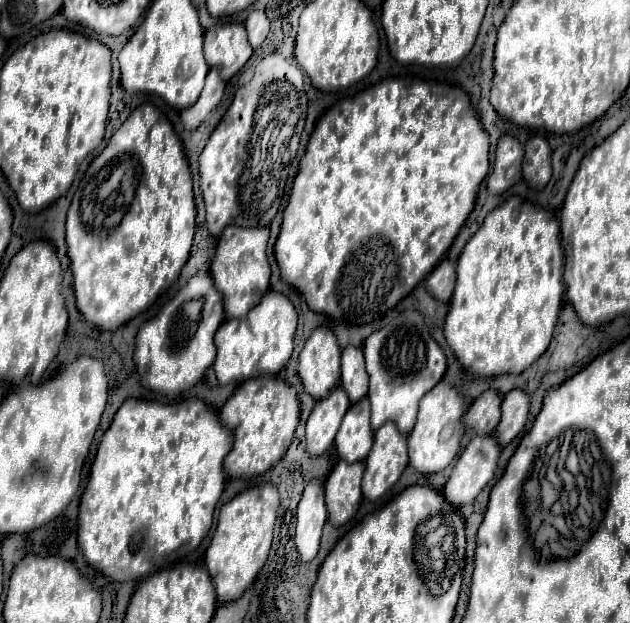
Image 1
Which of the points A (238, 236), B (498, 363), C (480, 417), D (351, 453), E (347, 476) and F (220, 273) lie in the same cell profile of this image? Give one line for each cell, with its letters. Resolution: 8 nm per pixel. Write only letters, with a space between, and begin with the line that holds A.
A F
B
C
D
E

